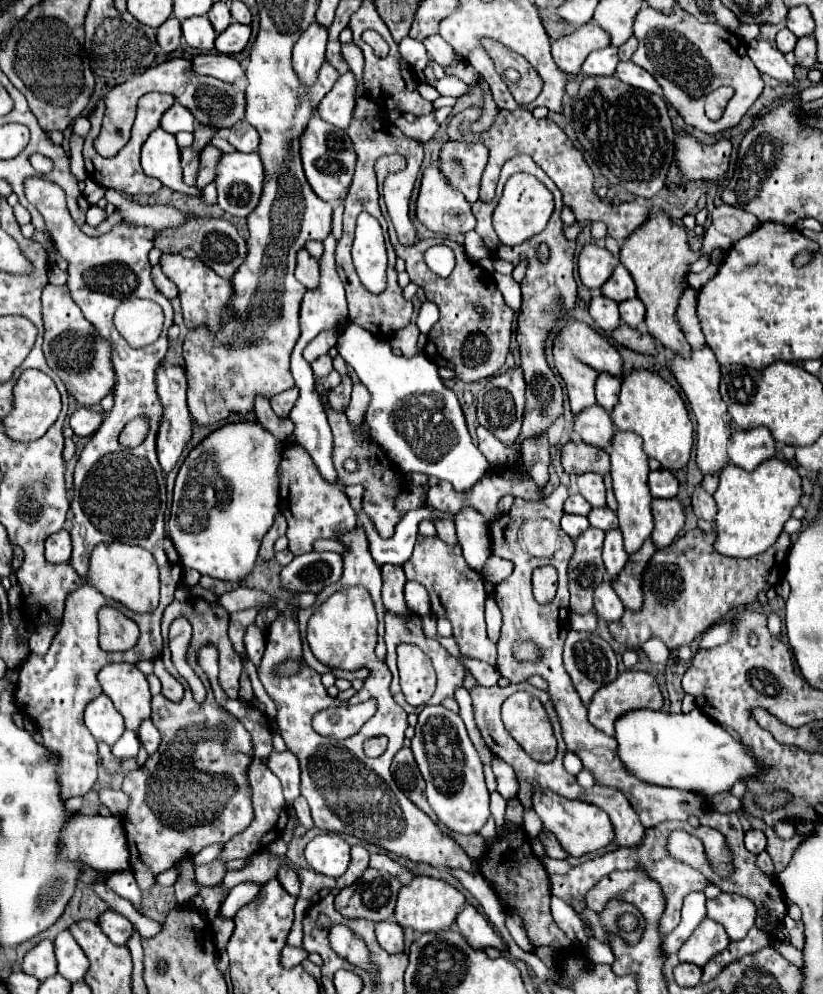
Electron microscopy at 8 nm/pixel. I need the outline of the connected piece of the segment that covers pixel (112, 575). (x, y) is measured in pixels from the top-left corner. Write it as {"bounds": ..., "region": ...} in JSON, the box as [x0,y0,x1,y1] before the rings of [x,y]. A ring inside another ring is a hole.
{"bounds":[89,541,158,613],"region":[[[120,541],[98,544],[91,554],[89,582],[96,585],[106,597],[126,605],[136,613],[146,613],[158,605],[158,565],[154,555],[138,545],[126,545]]]}

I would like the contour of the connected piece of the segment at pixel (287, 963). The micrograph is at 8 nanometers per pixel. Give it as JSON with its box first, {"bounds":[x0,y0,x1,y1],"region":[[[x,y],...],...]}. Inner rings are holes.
{"bounds":[280,947,308,969],"region":[[[284,947],[282,955],[280,955],[280,963],[284,969],[292,969],[294,965],[300,965],[304,959],[308,957],[308,953],[304,949],[292,949],[292,947]]]}

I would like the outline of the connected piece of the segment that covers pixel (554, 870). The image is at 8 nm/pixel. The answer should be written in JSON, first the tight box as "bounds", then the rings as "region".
{"bounds":[542,857,572,875],"region":[[[544,857],[542,863],[544,863],[544,867],[550,875],[564,875],[566,871],[572,869],[572,865],[568,861],[556,861],[556,859],[550,859],[550,857]]]}

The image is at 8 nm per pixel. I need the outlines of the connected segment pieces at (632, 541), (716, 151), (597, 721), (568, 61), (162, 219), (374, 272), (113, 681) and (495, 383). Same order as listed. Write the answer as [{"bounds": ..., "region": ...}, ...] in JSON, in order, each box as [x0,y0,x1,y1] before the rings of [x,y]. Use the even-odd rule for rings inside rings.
[{"bounds":[610,431,652,553],"region":[[[616,431],[610,441],[610,463],[612,463],[612,489],[618,501],[618,519],[620,529],[624,535],[624,549],[626,553],[634,553],[652,533],[652,513],[650,513],[650,501],[652,495],[648,491],[648,455],[642,449],[642,437],[630,431]]]},{"bounds":[676,135,730,179],"region":[[[680,135],[676,139],[676,159],[680,173],[694,179],[718,179],[728,171],[730,141],[718,141],[714,145],[702,145],[692,135]]]},{"bounds":[588,671,664,735],"region":[[[624,671],[620,673],[612,683],[598,689],[592,697],[592,703],[588,705],[588,719],[590,723],[600,729],[606,735],[614,733],[614,717],[620,717],[622,713],[630,709],[660,709],[664,703],[662,693],[658,689],[658,683],[652,675],[642,671]]]},{"bounds":[552,21,610,75],"region":[[[590,21],[588,25],[582,25],[582,29],[576,29],[572,35],[560,37],[552,43],[552,57],[560,71],[578,75],[584,59],[602,47],[610,45],[610,35],[598,27],[598,23]]]},{"bounds":[104,189,184,229],"region":[[[106,189],[104,198],[108,203],[116,205],[116,211],[122,215],[122,221],[134,227],[152,227],[152,229],[164,229],[174,227],[184,221],[184,213],[176,211],[172,207],[164,205],[140,205],[132,199],[126,199],[122,193],[114,189]]]},{"bounds":[351,213,386,294],"region":[[[362,213],[358,216],[351,255],[361,282],[371,293],[380,294],[386,287],[386,247],[380,223]]]},{"bounds":[98,663,150,731],"region":[[[110,663],[106,667],[102,667],[102,671],[98,673],[98,681],[102,685],[102,691],[112,699],[114,707],[122,713],[126,729],[136,731],[142,719],[150,717],[150,691],[148,691],[148,681],[144,677],[144,673],[132,665],[132,663]]]},{"bounds":[476,367,524,443],"region":[[[512,367],[506,371],[506,375],[492,377],[492,381],[488,381],[484,385],[484,389],[478,393],[476,403],[478,403],[478,423],[482,427],[490,429],[498,439],[502,439],[506,443],[514,443],[520,433],[522,413],[524,413],[524,375],[522,375],[522,369]]]}]

